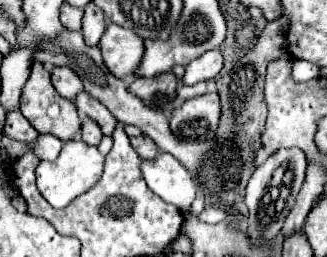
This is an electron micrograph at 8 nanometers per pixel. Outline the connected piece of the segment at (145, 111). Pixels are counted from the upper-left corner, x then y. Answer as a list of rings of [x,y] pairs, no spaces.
[[[66,32],[60,40],[56,40],[56,44],[48,44],[48,48],[40,48],[40,52],[36,52],[34,60],[42,62],[44,66],[70,66],[78,76],[80,80],[84,82],[84,90],[94,96],[98,102],[102,102],[110,112],[112,116],[122,122],[122,124],[134,124],[138,126],[146,136],[150,136],[156,146],[162,150],[162,152],[168,152],[172,154],[174,158],[178,158],[192,174],[196,174],[196,170],[204,164],[208,152],[216,146],[216,140],[210,140],[210,142],[202,142],[202,144],[190,144],[190,142],[182,142],[178,140],[170,128],[168,128],[168,118],[162,110],[156,110],[152,106],[146,106],[138,96],[132,96],[128,90],[126,90],[126,84],[122,78],[116,78],[112,76],[112,72],[108,72],[106,64],[102,62],[102,56],[100,56],[100,48],[98,46],[88,46],[82,38],[82,32]]]

